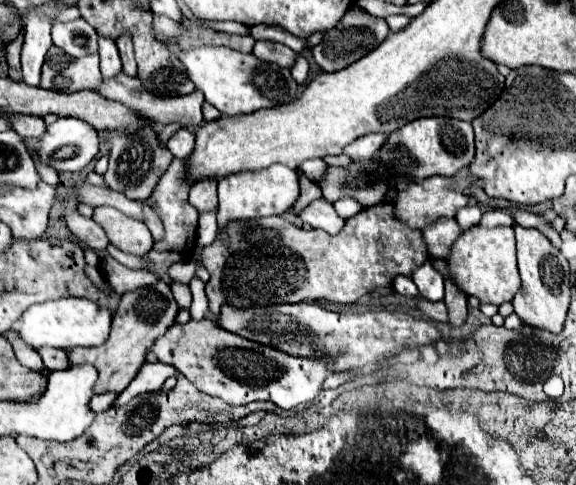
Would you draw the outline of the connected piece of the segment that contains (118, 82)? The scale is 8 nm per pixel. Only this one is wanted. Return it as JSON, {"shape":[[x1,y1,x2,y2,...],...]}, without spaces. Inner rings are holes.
{"shape":[[118,73,116,77,110,77,110,79,104,79,100,83,100,87,96,89,96,93,102,93,102,97,106,99,112,99,112,101,118,101,122,105,126,105,132,113,138,113,138,117,150,121,152,125,168,125,168,123,180,123,182,127,196,127,196,125,202,125,204,123,204,117,202,117,202,103,204,103,204,97,200,91,194,91,190,95,182,95,182,97,156,97,152,93,148,93,140,81,136,77,130,77,126,73]]}

